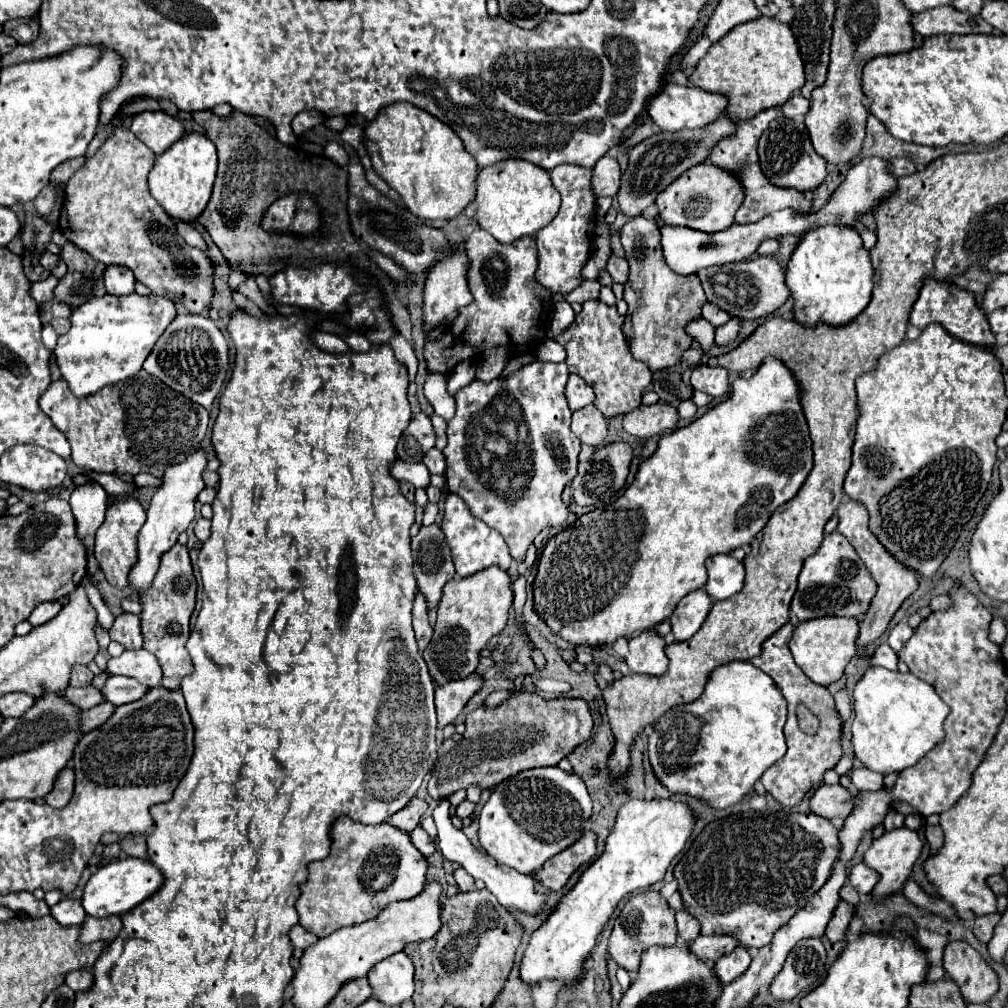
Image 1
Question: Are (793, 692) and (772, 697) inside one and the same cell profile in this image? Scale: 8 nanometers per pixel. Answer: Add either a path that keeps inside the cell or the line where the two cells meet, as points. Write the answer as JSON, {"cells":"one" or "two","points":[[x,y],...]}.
{"cells":"two","points":[[752,661],[756,668],[765,672],[774,680],[786,699],[787,720],[783,729],[787,744],[786,750]]}

